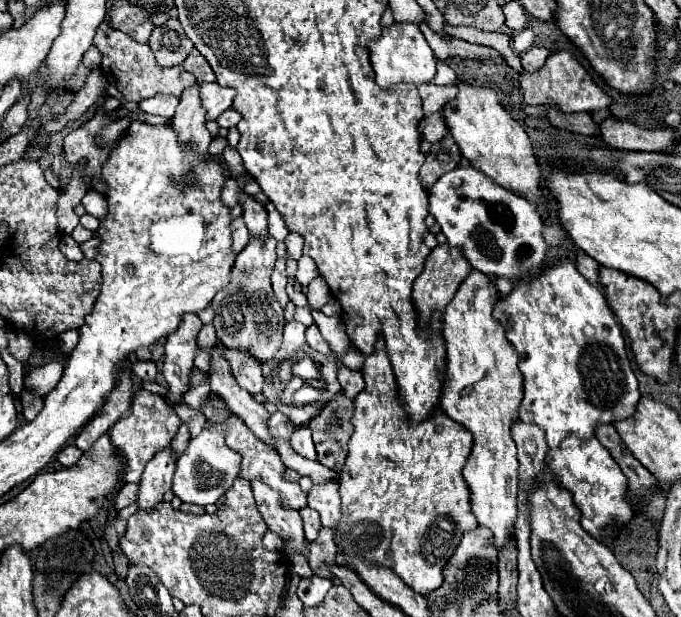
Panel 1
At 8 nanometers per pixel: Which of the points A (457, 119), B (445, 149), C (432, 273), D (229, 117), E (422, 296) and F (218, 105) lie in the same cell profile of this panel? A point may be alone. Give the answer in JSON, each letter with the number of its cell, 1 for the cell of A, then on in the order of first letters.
{"A":1,"B":2,"C":3,"D":4,"E":3,"F":5}

